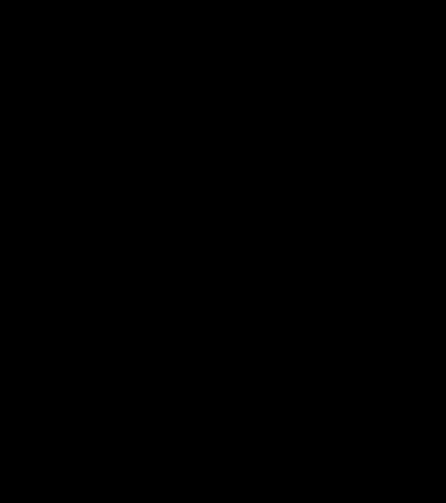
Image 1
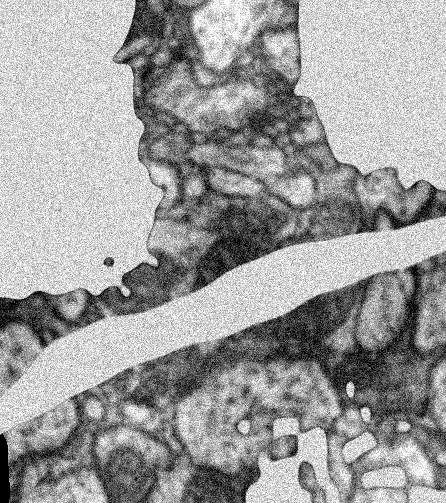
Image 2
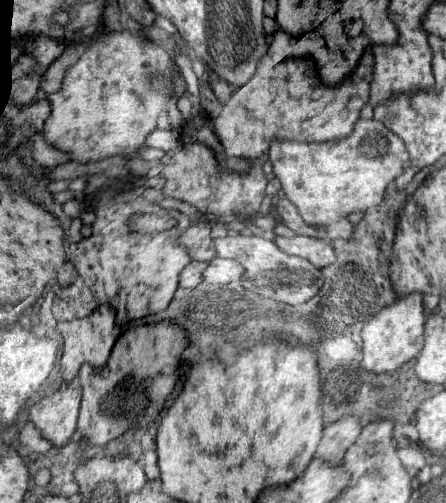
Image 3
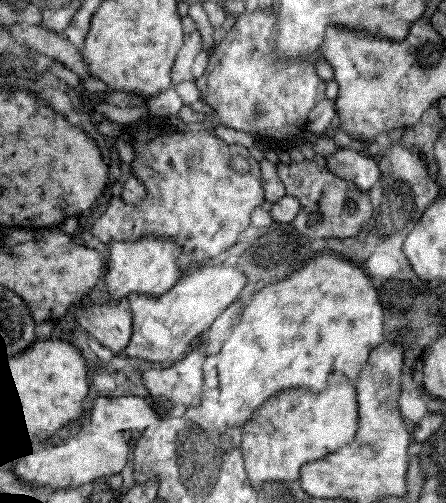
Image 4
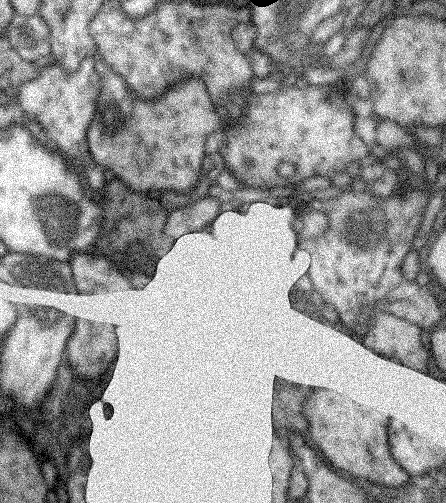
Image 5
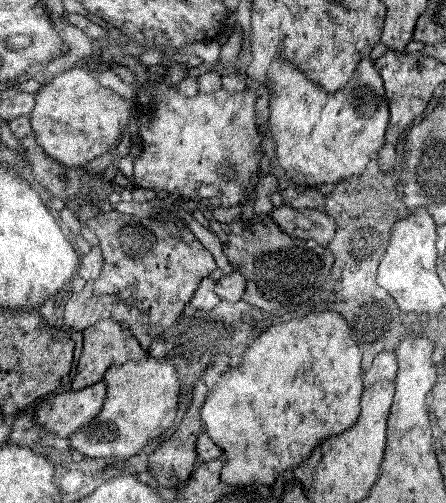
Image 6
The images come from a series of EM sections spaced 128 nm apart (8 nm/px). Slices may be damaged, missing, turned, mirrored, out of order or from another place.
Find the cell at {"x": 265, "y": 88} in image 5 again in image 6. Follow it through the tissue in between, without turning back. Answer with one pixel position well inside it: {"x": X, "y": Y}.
{"x": 233, "y": 83}

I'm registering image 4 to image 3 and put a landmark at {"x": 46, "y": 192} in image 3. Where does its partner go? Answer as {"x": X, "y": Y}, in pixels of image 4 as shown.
{"x": 89, "y": 127}

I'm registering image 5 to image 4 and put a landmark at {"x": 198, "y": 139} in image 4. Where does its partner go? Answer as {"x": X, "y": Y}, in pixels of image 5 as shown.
{"x": 361, "y": 202}

